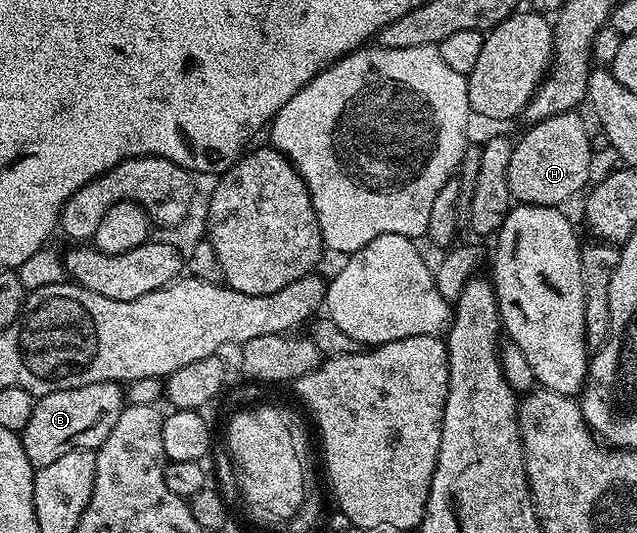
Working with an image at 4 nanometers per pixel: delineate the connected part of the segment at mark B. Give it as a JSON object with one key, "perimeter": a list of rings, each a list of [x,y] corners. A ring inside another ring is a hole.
{"perimeter":[[[118,381],[53,391],[38,398],[33,415],[21,434],[25,455],[32,465],[38,467],[53,463],[53,459],[61,459],[61,455],[74,449],[98,450],[99,445],[105,443],[109,431],[113,431],[113,423],[117,423],[124,404],[125,389]]]}

